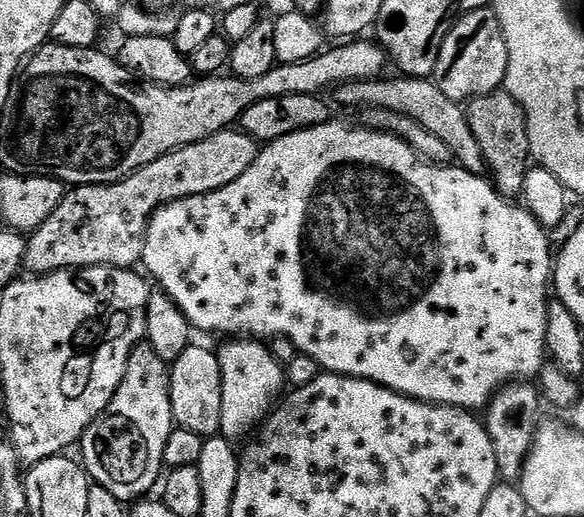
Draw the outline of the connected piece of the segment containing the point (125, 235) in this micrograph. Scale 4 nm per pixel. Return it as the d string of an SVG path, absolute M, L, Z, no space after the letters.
M223 130L164 154L156 158L156 162L148 162L115 184L71 187L60 206L52 210L52 218L29 233L25 271L34 276L47 276L49 272L79 268L133 269L142 259L142 241L156 209L173 200L203 196L236 182L236 178L256 162L259 151L259 141L245 132Z

